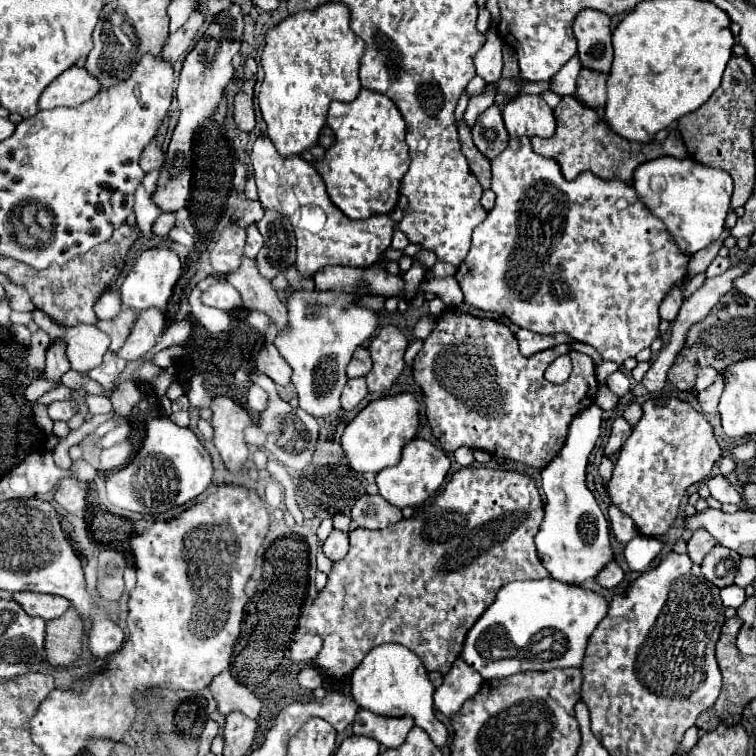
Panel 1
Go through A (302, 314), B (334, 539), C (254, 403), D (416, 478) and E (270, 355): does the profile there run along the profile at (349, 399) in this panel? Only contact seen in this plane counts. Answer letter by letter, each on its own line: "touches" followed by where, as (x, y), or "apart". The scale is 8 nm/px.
A: touches (341, 393)
B: apart
C: apart
D: apart
E: apart

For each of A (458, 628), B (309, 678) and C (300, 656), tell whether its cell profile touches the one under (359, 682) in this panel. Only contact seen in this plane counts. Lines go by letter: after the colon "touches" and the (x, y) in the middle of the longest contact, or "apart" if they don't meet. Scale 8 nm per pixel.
A: touches (392, 643)
B: apart
C: apart

